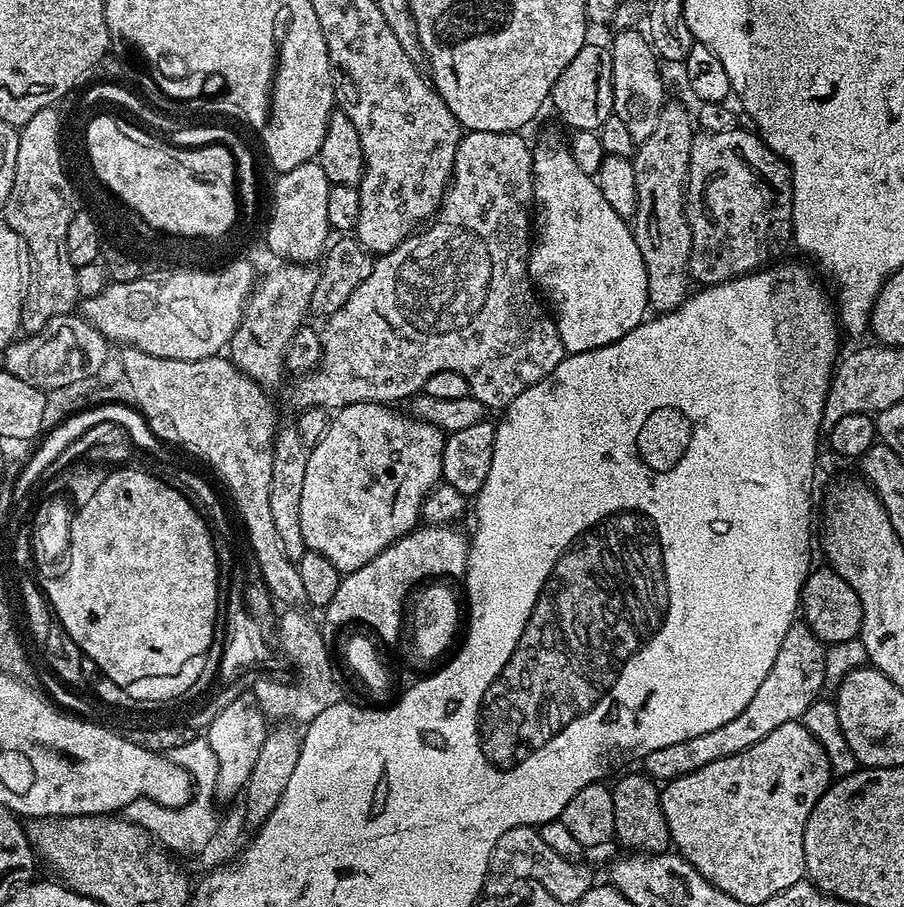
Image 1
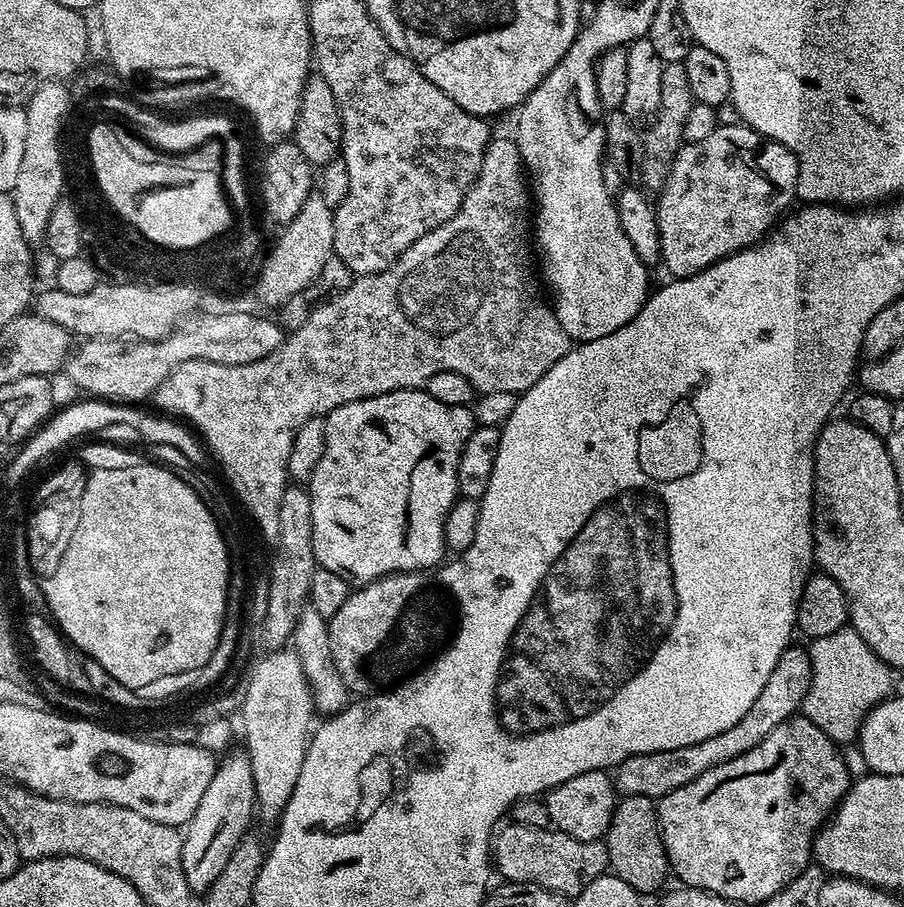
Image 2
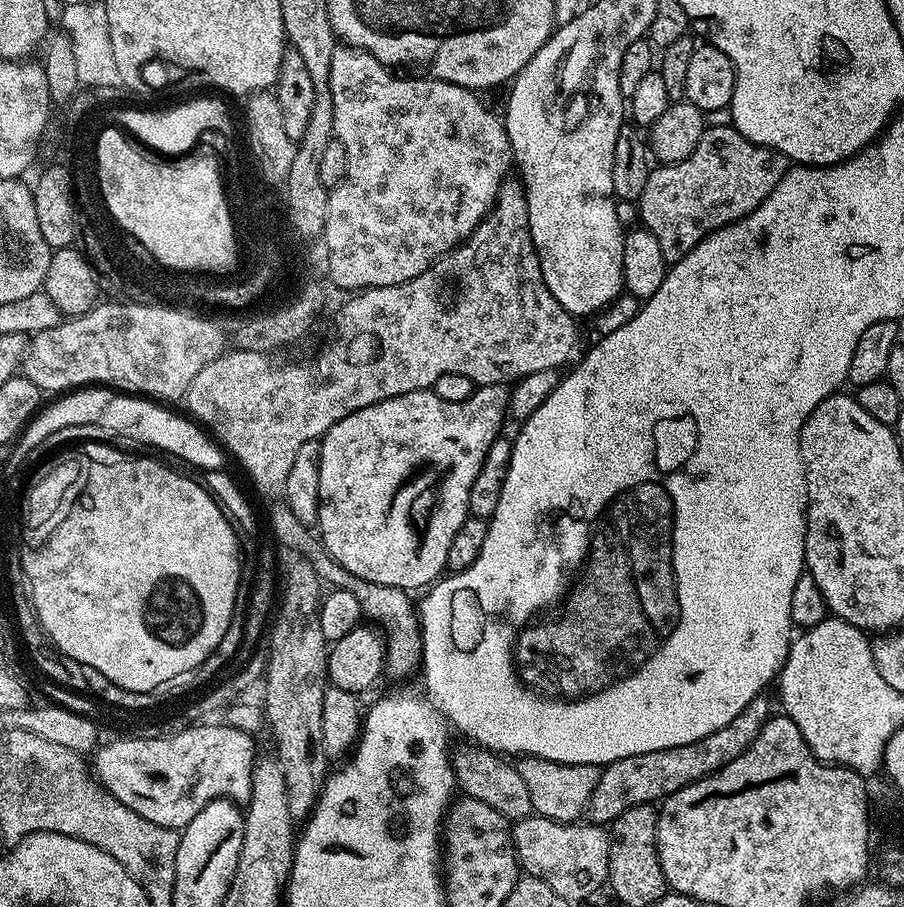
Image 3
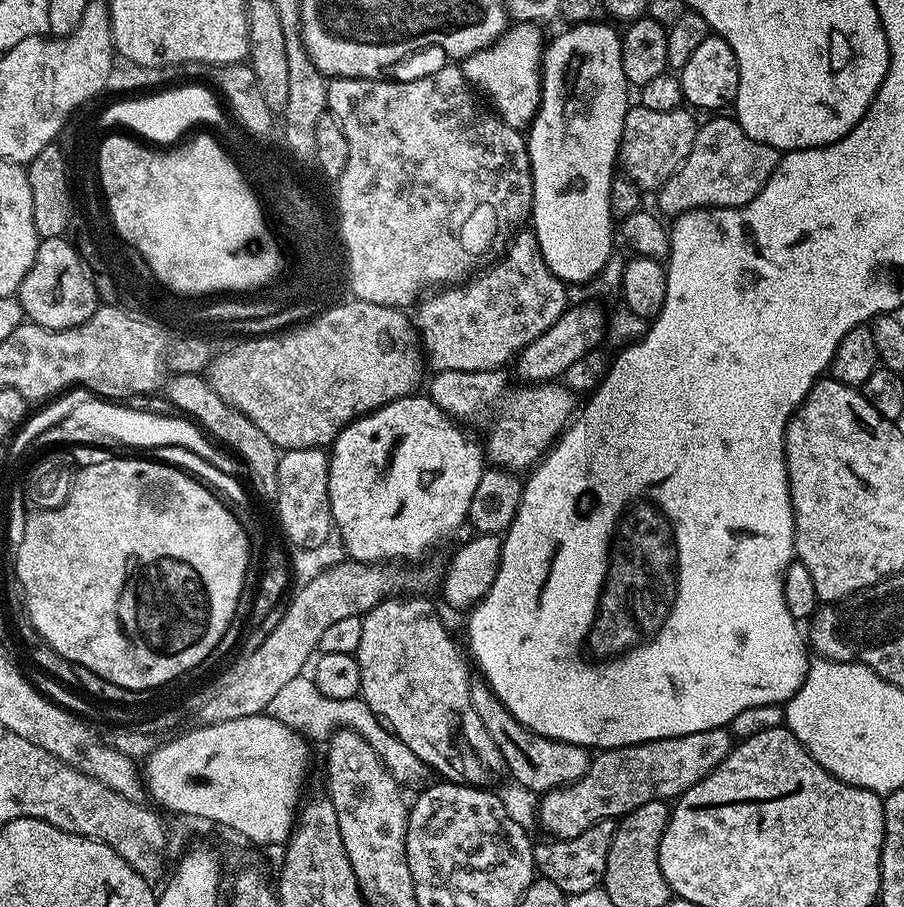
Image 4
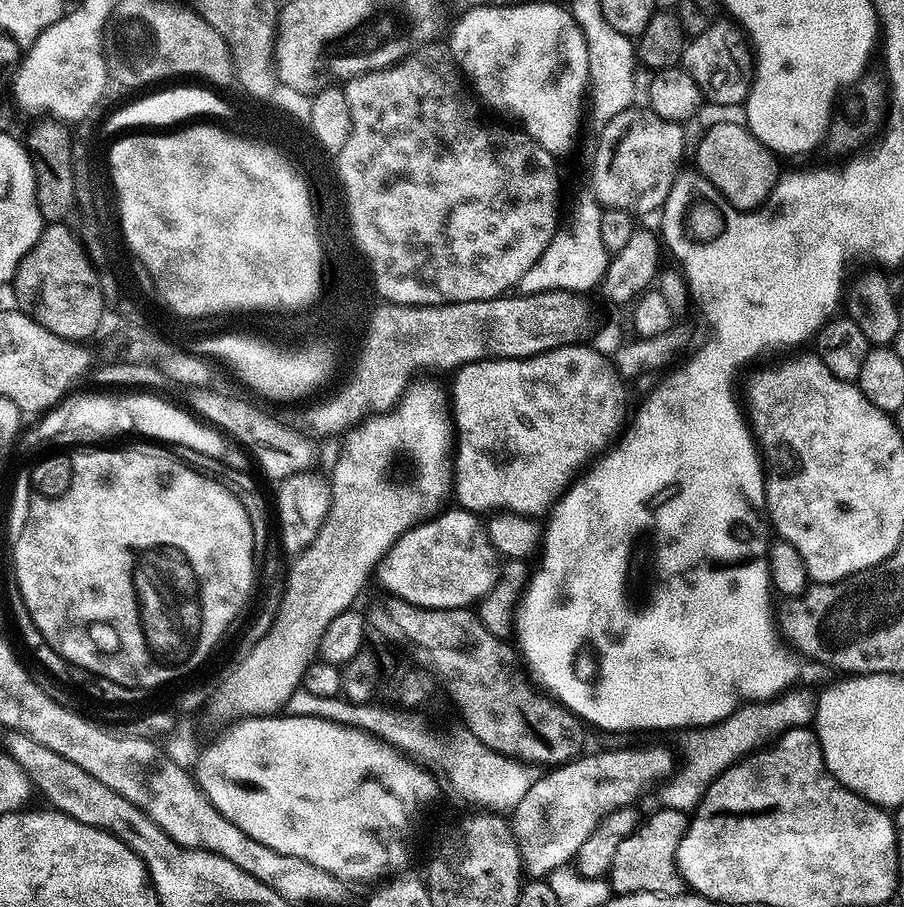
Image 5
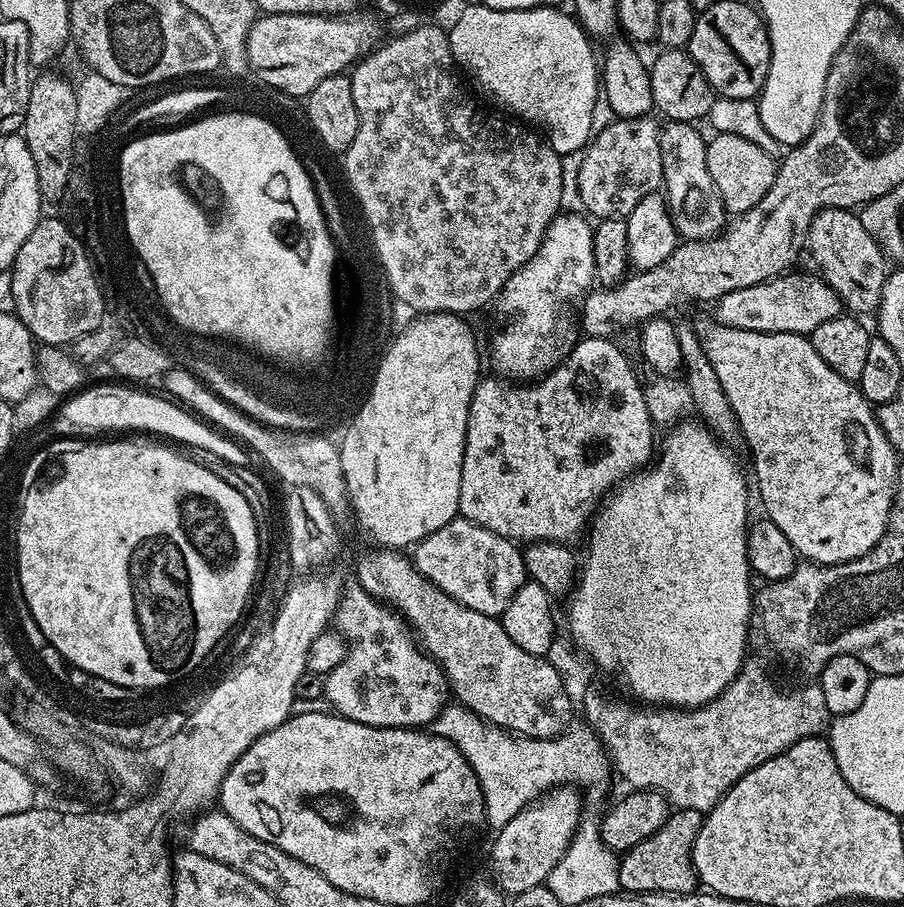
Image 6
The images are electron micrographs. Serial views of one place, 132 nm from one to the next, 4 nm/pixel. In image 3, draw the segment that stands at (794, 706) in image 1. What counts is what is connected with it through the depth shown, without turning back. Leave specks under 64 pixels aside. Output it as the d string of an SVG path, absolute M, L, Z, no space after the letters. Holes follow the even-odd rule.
M761 694L753 698L734 718L734 722L726 722L722 730L714 730L714 734L706 734L706 738L698 738L698 742L690 742L686 746L674 746L666 750L654 750L650 754L638 754L630 758L622 758L607 765L601 771L600 781L588 803L586 813L589 821L601 826L617 820L628 808L639 804L655 805L664 797L682 790L682 786L690 786L712 772L722 770L726 762L734 762L758 738L764 723L773 715L772 704L767 695Z

